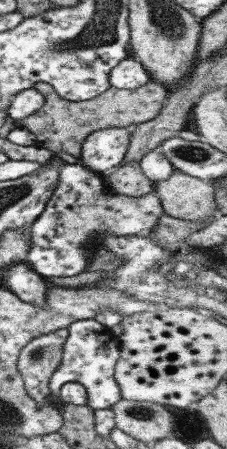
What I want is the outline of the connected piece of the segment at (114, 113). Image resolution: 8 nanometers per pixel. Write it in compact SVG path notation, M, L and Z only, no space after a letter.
M154 80L148 81L144 86L138 87L135 90L114 89L114 87L111 87L111 89L106 90L103 94L96 96L96 98L84 102L71 102L62 99L53 90L53 86L50 86L48 83L36 82L33 87L40 94L44 95L44 105L42 105L38 112L34 112L32 116L26 116L18 125L21 128L26 128L34 135L38 147L47 148L52 154L64 152L79 160L81 158L82 143L90 134L106 128L126 128L130 125L149 122L160 113L160 110L167 101L168 95L166 87L159 81Z

